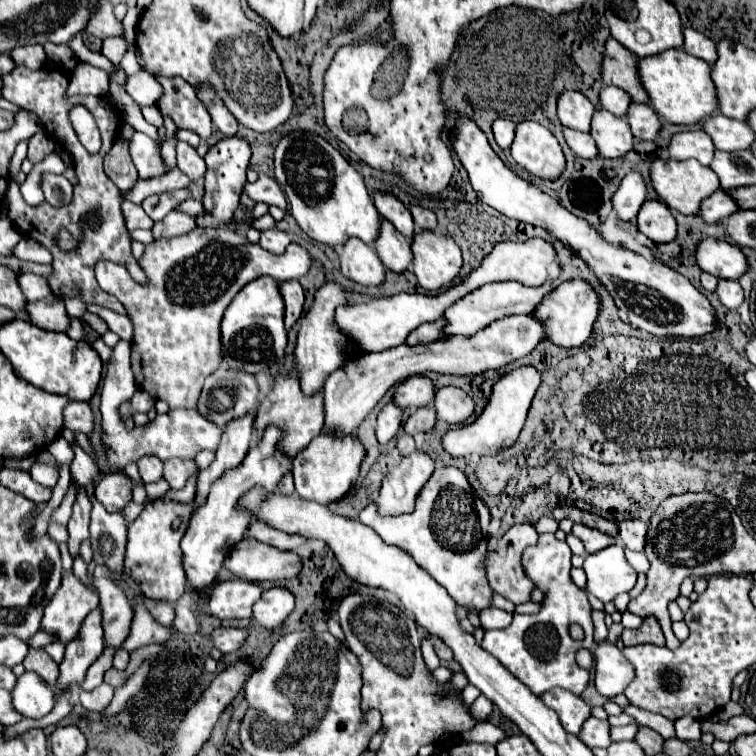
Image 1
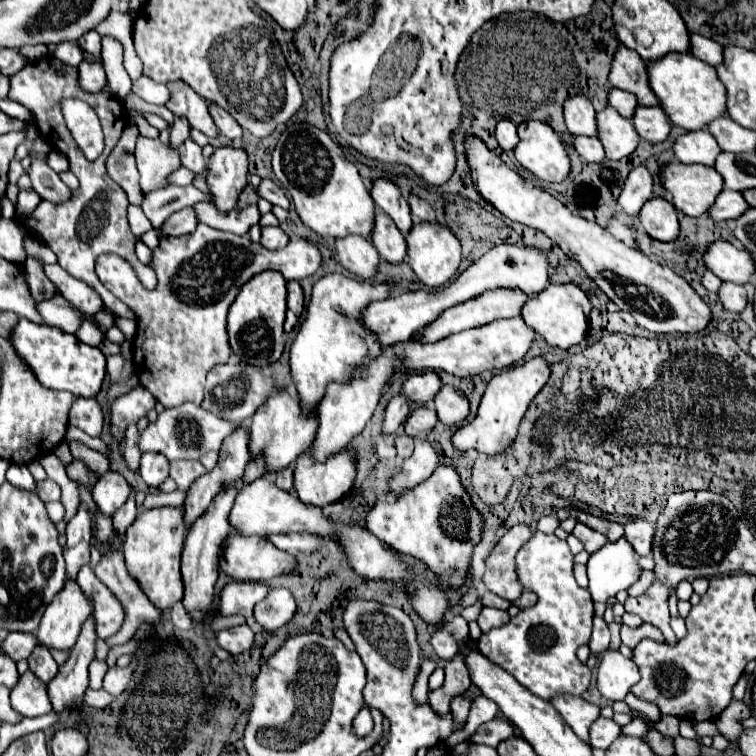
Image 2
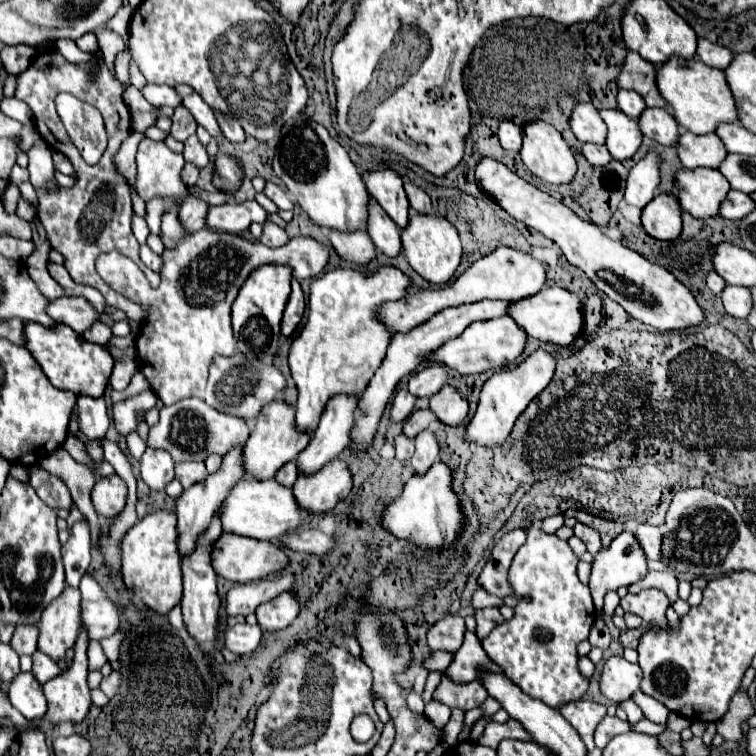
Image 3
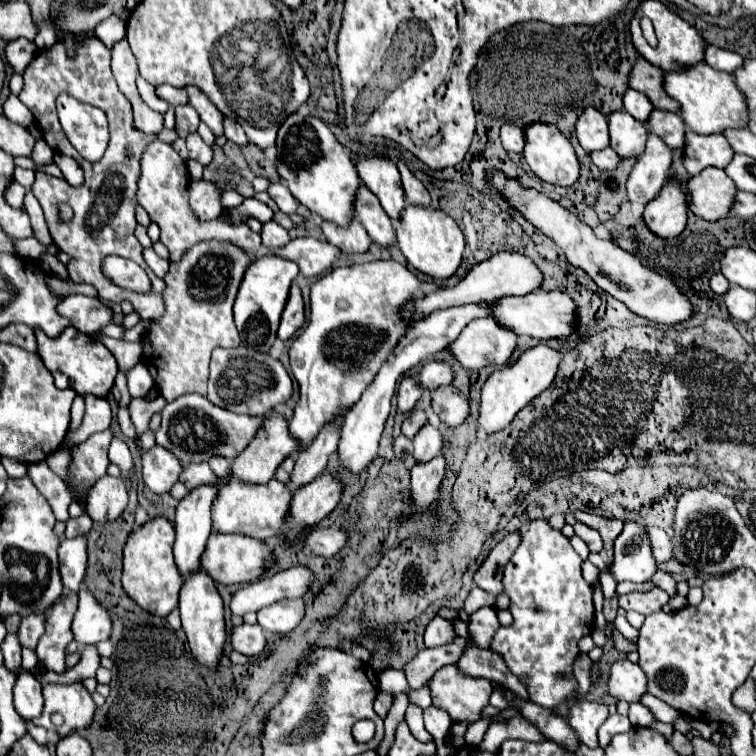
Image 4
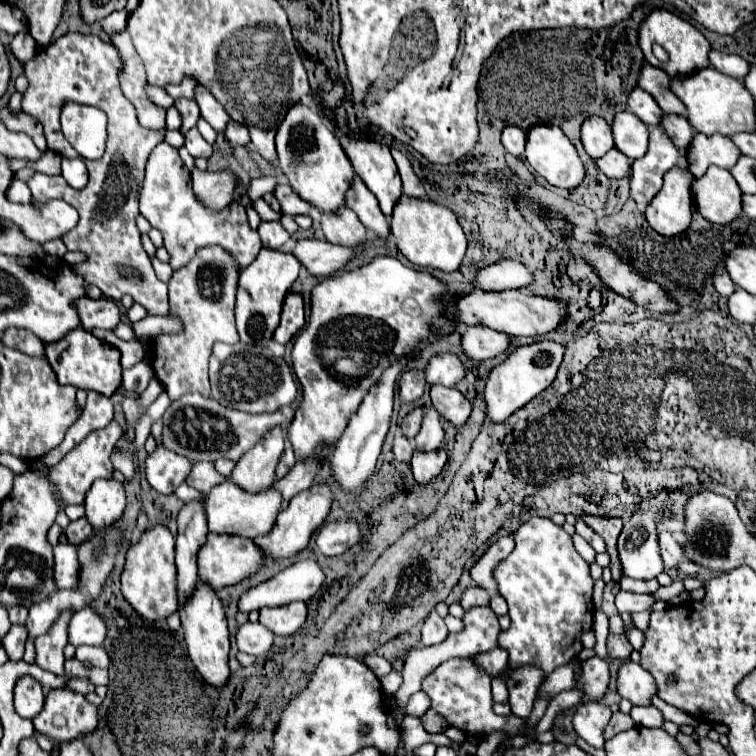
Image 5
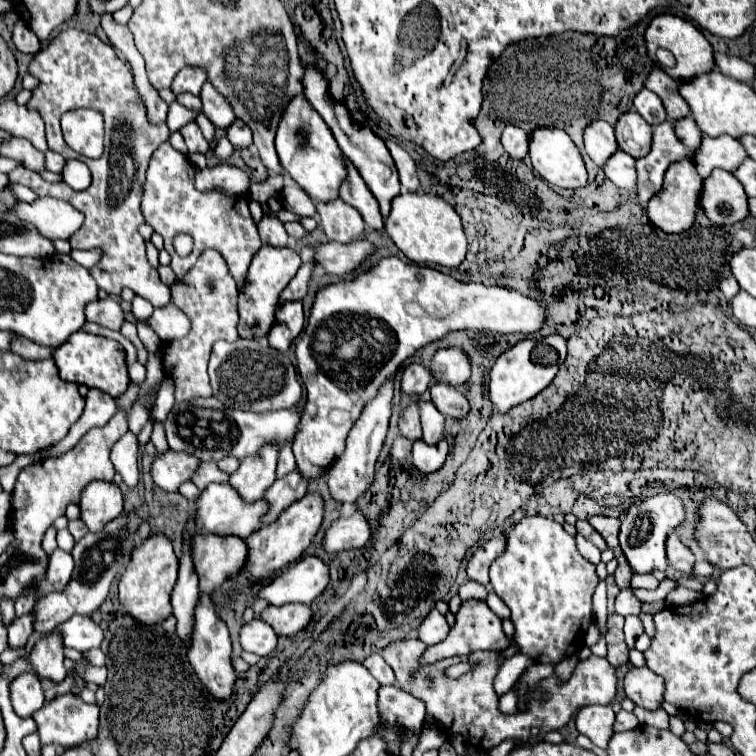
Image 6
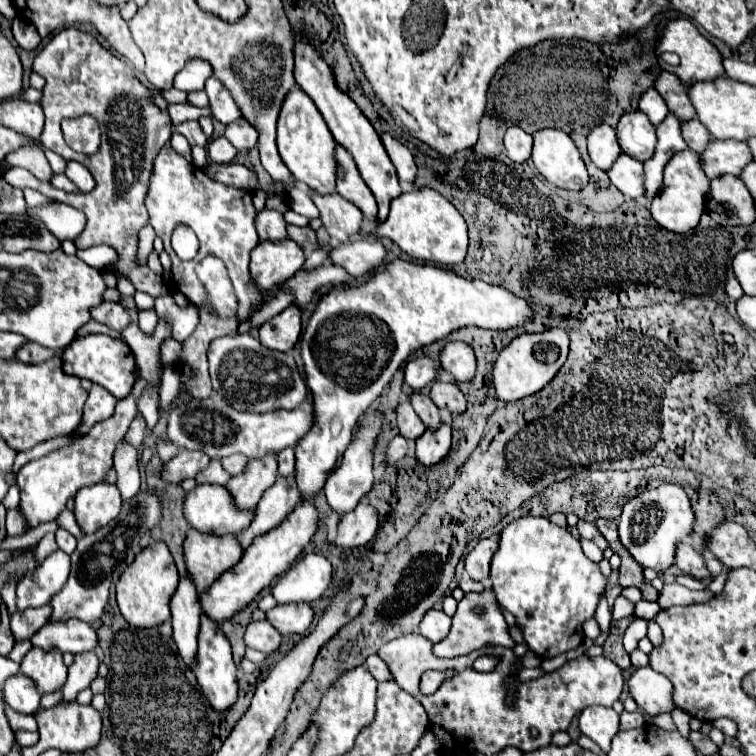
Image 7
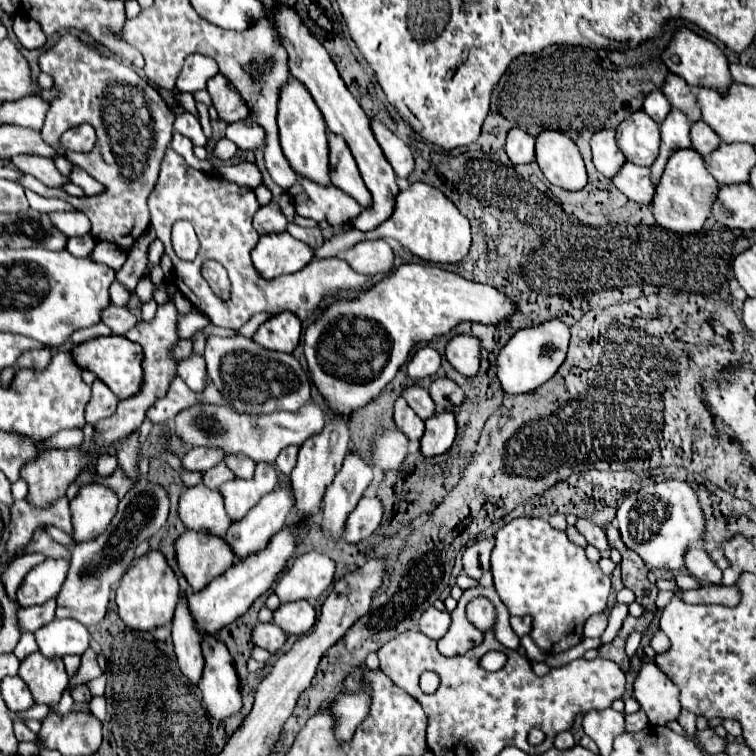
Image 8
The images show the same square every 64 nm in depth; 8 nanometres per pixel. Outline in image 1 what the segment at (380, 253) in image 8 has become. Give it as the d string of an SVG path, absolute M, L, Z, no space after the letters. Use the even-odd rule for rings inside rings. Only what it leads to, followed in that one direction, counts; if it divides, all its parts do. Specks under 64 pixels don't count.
M194 228L192 232L176 238L160 238L146 246L146 252L140 260L140 266L148 274L148 286L138 284L130 278L128 270L122 264L100 260L96 264L96 280L102 290L116 296L128 310L128 318L134 324L134 338L132 338L132 370L136 376L138 388L146 390L154 400L164 400L169 411L176 412L176 418L182 418L182 408L196 410L204 380L216 368L220 368L224 360L222 350L222 332L220 324L224 318L224 310L234 300L234 296L252 280L260 276L272 276L278 282L298 280L302 278L312 266L310 252L292 242L284 254L272 254L264 250L260 244L248 242L246 236L238 236L228 228Z

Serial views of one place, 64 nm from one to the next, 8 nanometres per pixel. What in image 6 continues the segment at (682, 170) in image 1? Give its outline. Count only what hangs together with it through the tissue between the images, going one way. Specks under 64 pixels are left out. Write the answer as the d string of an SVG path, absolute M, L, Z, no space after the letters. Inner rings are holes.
M716 170L704 180L702 208L706 216L720 226L742 222L750 216L748 196L734 174Z

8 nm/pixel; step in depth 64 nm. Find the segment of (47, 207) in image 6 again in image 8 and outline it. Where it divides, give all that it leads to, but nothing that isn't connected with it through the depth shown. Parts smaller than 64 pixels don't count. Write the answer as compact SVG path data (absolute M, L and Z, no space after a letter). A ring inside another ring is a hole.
M54 212L52 222L66 236L84 236L90 232L90 220L84 212Z

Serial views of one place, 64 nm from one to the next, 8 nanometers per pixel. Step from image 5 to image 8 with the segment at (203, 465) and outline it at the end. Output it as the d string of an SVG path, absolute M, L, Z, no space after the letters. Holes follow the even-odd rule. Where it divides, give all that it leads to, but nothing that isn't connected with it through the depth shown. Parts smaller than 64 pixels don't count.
M218 464L214 468L210 468L208 472L204 472L204 484L210 488L210 490L218 490L220 484L224 482L230 482L234 480L234 472L226 466L226 464Z

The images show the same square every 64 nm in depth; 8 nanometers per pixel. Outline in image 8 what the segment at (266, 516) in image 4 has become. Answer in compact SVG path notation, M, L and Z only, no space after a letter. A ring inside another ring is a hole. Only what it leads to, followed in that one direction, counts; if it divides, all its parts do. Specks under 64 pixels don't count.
M204 484L188 488L178 502L178 516L188 530L208 532L222 536L232 520L224 510L224 500L218 490L210 490Z

